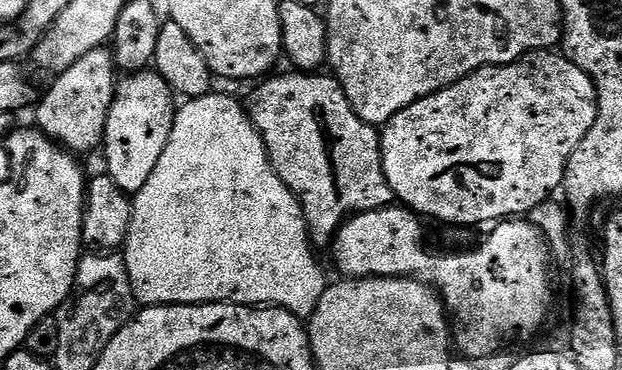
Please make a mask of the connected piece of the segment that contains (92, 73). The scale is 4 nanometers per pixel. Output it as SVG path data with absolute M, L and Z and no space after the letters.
M107 47L93 49L93 53L85 53L81 61L69 65L65 73L54 76L50 83L51 88L44 95L42 92L34 108L38 130L72 153L91 151L95 146L96 150L103 143L109 109L115 100L117 68L114 54Z

